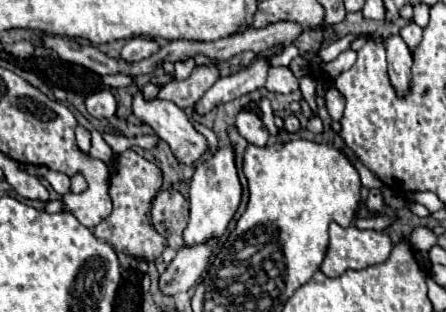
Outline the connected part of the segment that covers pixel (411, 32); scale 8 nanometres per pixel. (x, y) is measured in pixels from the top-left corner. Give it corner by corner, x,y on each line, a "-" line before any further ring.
408,23
408,25
400,31
400,37
406,41
408,49
414,51
414,49
420,45
420,41
422,41
422,29
420,29
416,23

